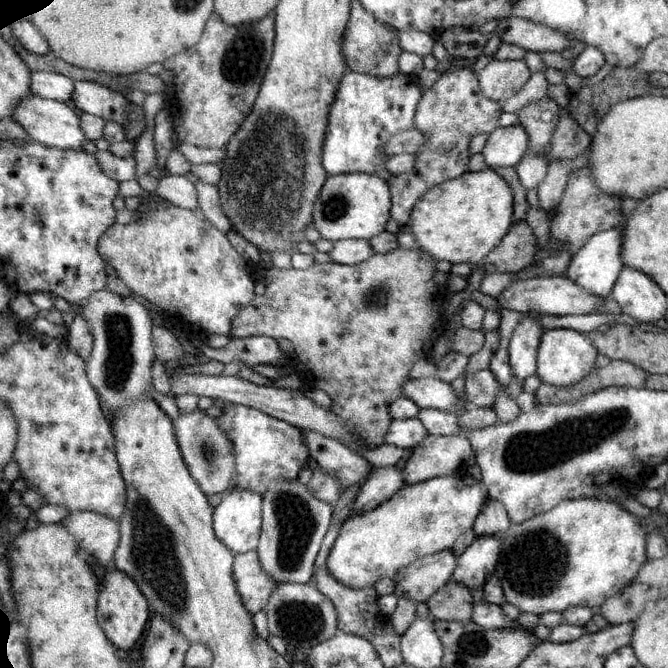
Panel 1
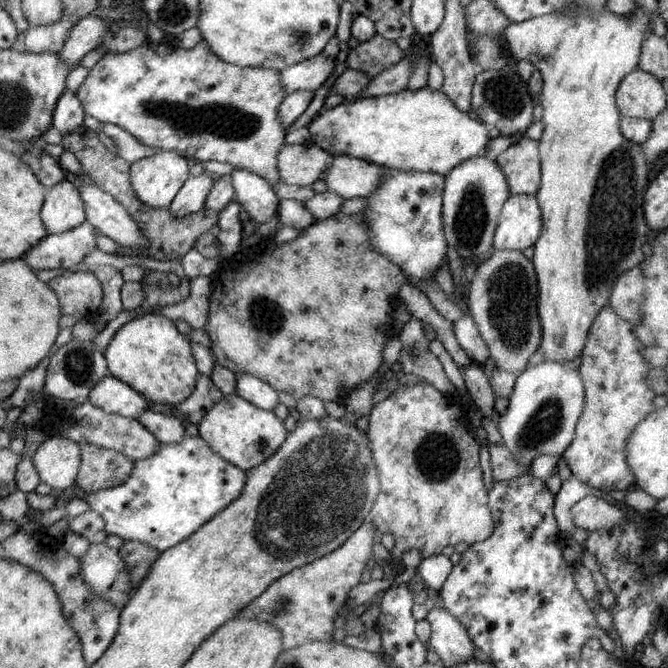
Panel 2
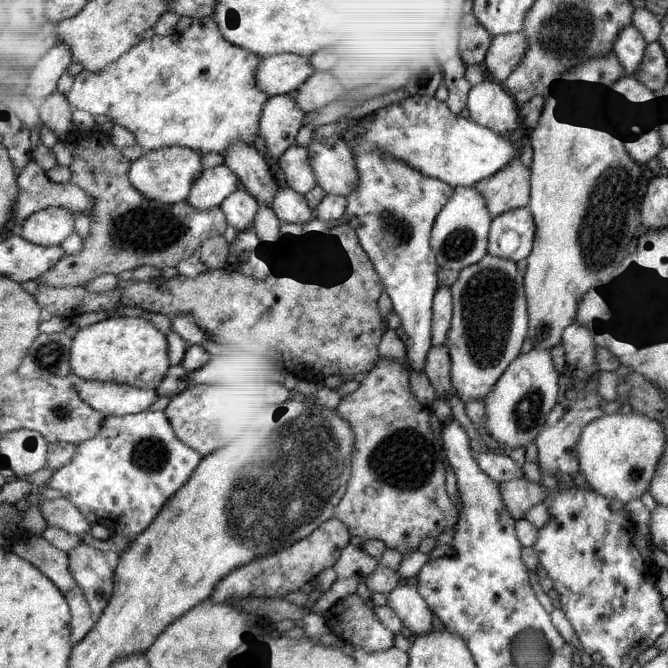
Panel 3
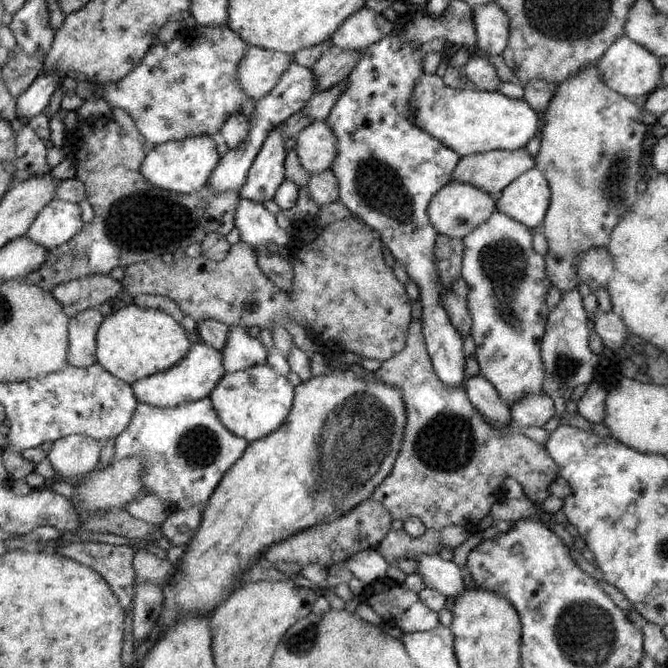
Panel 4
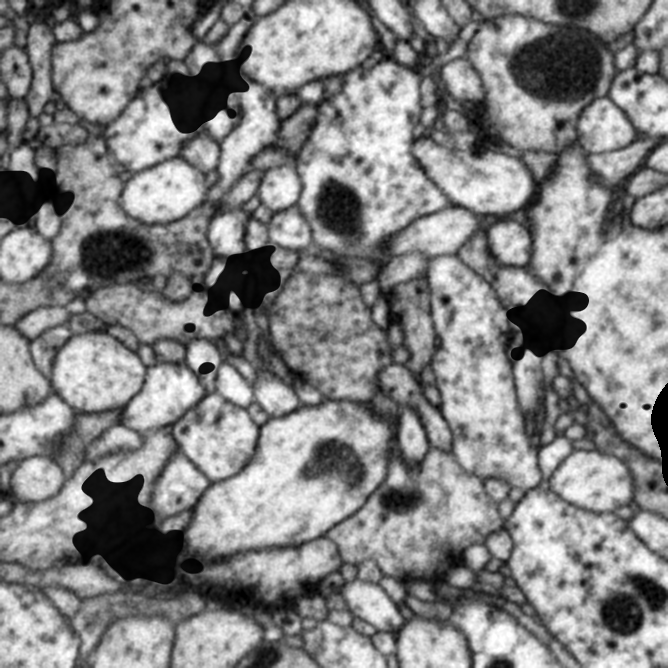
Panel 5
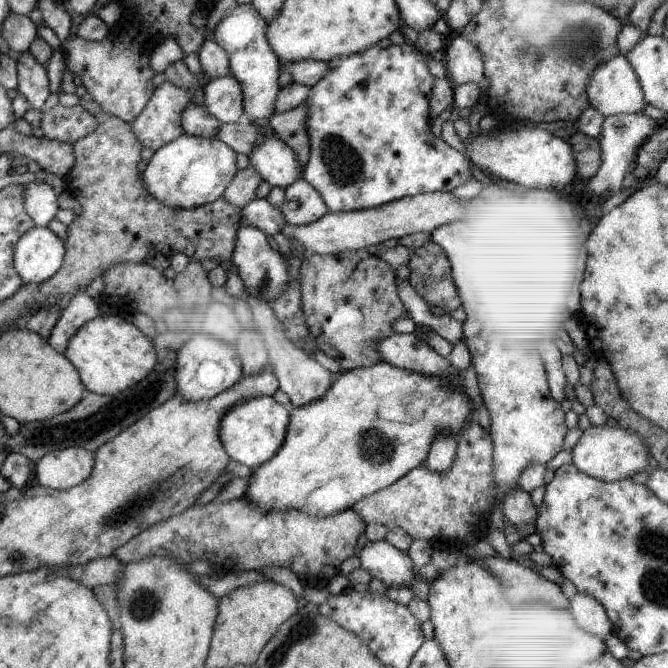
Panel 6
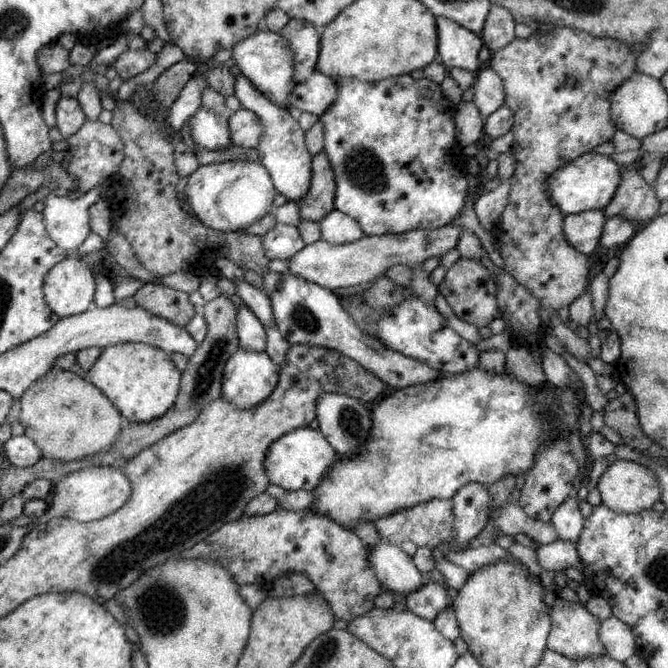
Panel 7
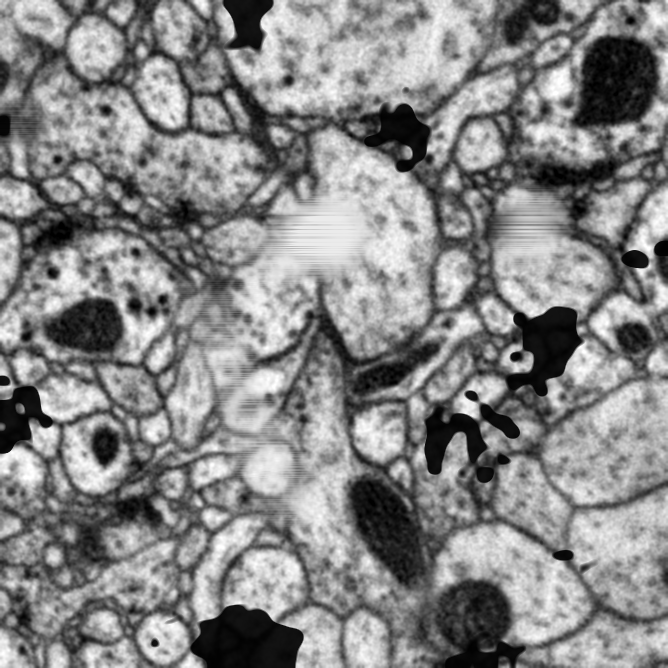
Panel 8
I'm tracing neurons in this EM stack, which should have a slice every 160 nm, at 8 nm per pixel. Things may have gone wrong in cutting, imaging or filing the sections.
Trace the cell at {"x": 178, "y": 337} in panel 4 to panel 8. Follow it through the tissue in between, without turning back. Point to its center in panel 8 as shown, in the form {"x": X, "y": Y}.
{"x": 261, "y": 585}

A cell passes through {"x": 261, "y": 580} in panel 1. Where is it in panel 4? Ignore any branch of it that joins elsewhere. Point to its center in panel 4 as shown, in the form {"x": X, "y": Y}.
{"x": 491, "y": 171}

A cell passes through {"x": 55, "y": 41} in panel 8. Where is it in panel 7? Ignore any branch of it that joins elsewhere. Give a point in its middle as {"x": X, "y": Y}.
{"x": 654, "y": 62}

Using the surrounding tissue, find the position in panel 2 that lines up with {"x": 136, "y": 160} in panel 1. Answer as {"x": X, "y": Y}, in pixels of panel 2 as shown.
{"x": 411, "y": 582}

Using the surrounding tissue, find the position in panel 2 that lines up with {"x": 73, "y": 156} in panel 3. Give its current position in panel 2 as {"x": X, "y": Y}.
{"x": 79, "y": 159}

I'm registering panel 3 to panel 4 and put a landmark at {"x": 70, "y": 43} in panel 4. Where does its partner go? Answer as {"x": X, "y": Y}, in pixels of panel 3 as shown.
{"x": 62, "y": 48}

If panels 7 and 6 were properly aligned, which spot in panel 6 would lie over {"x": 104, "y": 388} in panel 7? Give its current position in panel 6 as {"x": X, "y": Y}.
{"x": 72, "y": 365}

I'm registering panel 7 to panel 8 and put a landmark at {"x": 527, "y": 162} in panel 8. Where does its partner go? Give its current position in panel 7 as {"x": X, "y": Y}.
{"x": 611, "y": 548}

